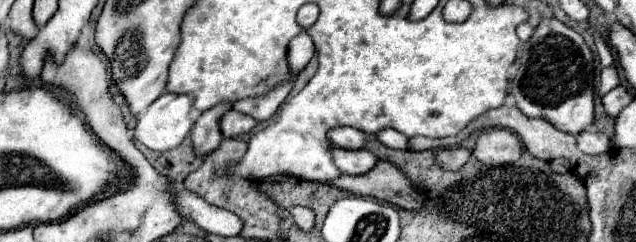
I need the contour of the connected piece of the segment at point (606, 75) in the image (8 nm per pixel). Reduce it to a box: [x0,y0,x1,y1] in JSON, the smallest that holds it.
[600,66,620,94]

